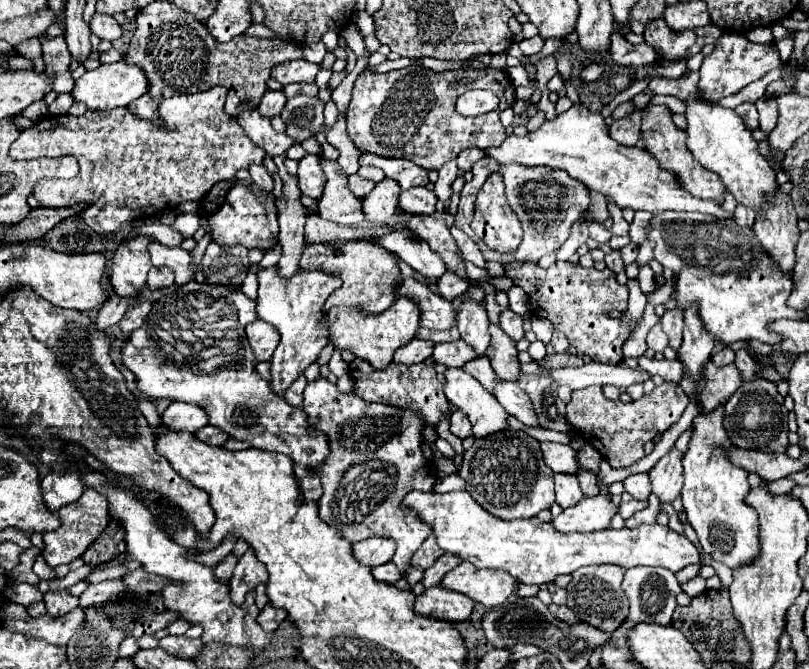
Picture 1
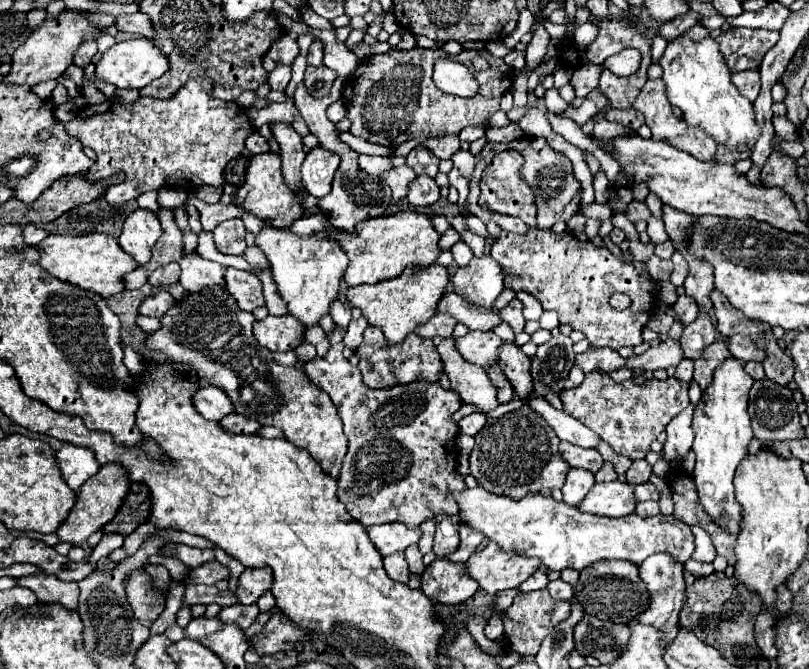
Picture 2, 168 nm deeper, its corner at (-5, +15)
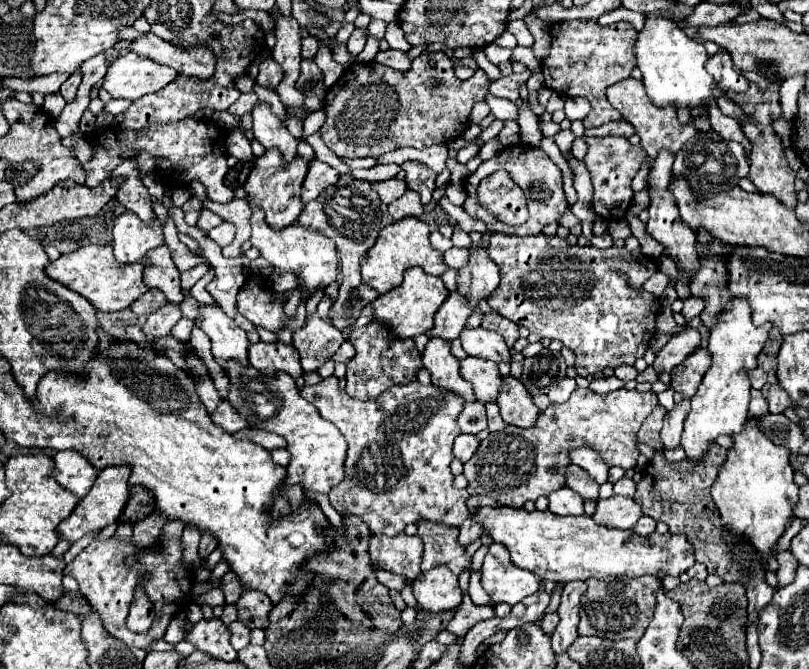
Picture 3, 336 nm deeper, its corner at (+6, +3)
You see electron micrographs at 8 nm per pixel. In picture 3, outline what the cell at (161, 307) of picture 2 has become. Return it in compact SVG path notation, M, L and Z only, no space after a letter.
M167 303L167 305L163 305L161 309L157 309L155 313L149 315L147 323L143 325L143 333L151 341L155 341L159 337L167 337L181 317L183 317L181 309L173 303Z

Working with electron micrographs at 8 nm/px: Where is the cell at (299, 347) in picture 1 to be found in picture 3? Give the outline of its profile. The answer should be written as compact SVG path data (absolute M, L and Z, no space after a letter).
M251 205L251 243L255 247L259 247L261 257L265 257L269 263L273 263L275 273L285 273L285 271L295 271L295 275L299 277L299 281L305 281L307 285L307 293L311 295L315 291L317 285L321 283L331 283L337 279L337 251L333 241L329 241L329 237L325 237L323 233L317 233L317 229L305 229L301 223L297 225L289 225L289 229L273 229L261 209L257 209L257 205Z

